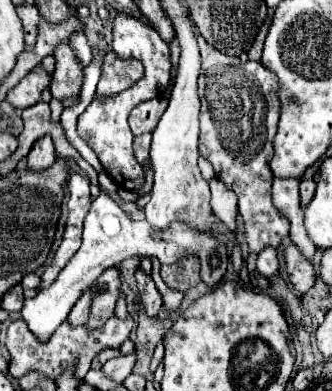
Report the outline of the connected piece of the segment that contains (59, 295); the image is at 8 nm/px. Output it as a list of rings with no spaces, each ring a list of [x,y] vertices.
[[[101,191],[99,197],[95,201],[91,201],[91,209],[85,217],[81,249],[65,265],[65,269],[59,273],[57,281],[51,287],[37,291],[37,295],[33,299],[23,301],[21,315],[27,321],[29,329],[37,335],[37,339],[47,341],[49,335],[55,331],[55,327],[59,327],[67,319],[71,307],[81,297],[83,289],[91,287],[97,281],[97,277],[103,273],[103,269],[117,267],[123,259],[133,257],[133,255],[137,255],[137,257],[155,255],[162,265],[171,265],[180,259],[180,254],[190,253],[197,253],[201,259],[201,281],[209,287],[217,287],[221,277],[225,275],[227,263],[229,263],[227,247],[223,243],[219,243],[219,239],[215,239],[209,233],[191,231],[191,227],[179,227],[179,223],[175,223],[175,227],[167,227],[167,231],[159,231],[159,235],[155,235],[155,231],[151,231],[151,227],[147,227],[145,221],[131,221],[123,213],[123,209],[107,193]]]

